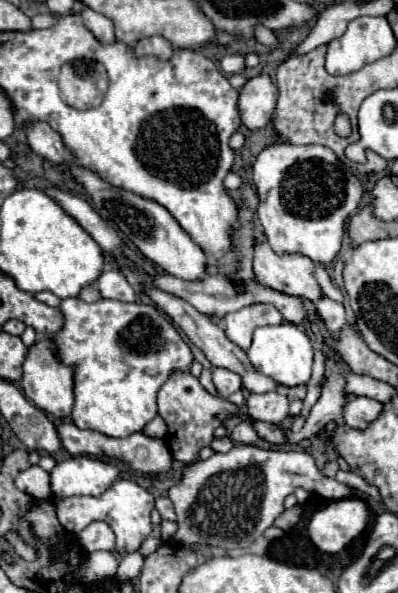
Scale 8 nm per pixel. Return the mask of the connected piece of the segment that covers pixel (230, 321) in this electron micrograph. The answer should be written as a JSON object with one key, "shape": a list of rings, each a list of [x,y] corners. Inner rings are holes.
{"shape":[[[252,304],[240,308],[238,312],[226,314],[224,322],[226,322],[226,338],[232,340],[242,350],[248,350],[254,328],[280,324],[282,314],[272,304]]]}

